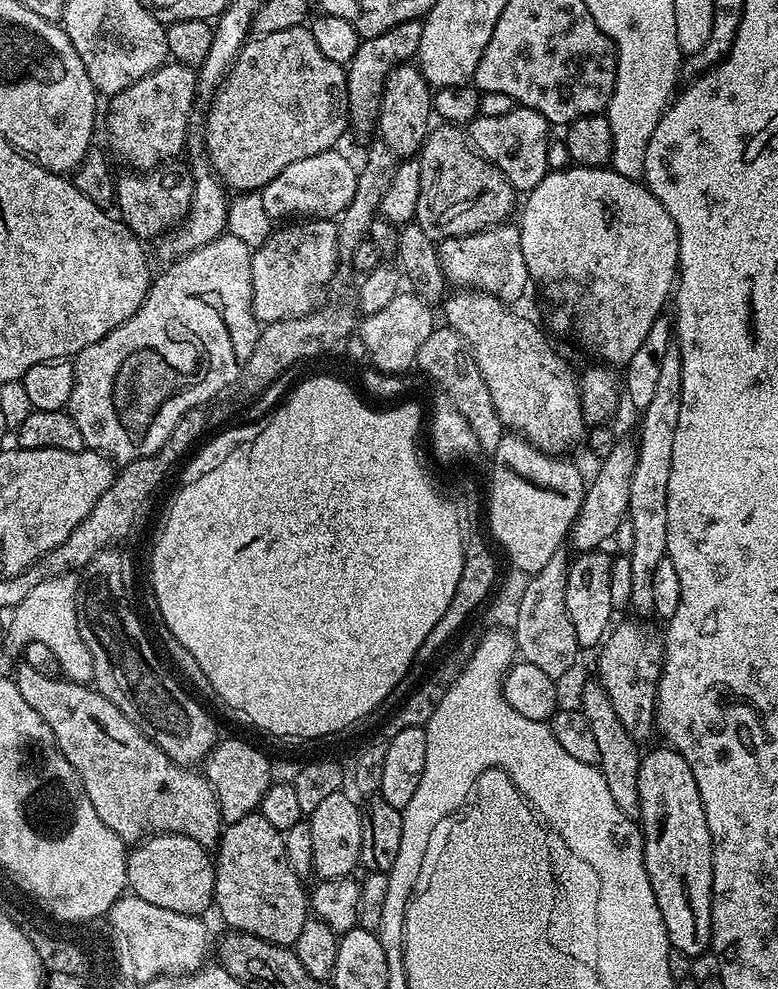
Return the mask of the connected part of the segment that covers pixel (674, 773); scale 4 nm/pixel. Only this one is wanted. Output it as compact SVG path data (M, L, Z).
M663 746L653 752L645 751L638 770L638 798L640 799L639 823L644 833L644 865L662 910L662 922L668 931L668 943L684 956L700 956L709 951L712 943L712 835L706 826L706 814L702 798L698 794L698 782L686 766L686 758L672 747Z

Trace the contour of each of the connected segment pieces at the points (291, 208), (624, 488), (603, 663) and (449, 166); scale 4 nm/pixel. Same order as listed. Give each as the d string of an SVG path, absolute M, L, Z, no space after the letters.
M329 150L322 154L314 154L310 158L302 158L302 162L290 162L278 178L274 178L260 192L262 203L266 206L266 214L273 218L288 216L284 218L311 218L313 220L330 220L339 217L341 212L350 206L350 198L354 198L356 189L357 169L340 153L340 150Z
M624 438L617 439L614 450L610 450L608 456L599 461L600 469L596 477L591 477L587 485L584 501L578 510L576 520L572 523L570 544L573 549L580 552L591 552L599 549L603 540L608 540L620 528L620 523L625 523L628 515L628 503L630 502L630 478L634 474L636 465L637 445Z
M618 624L607 633L599 649L601 652L598 680L604 685L610 698L610 706L614 706L614 714L618 714L622 726L626 726L626 730L634 738L641 738L640 736L646 735L654 728L656 683L660 681L662 671L662 644L657 637L655 640L654 637L639 632L632 624Z
M437 123L429 131L424 140L424 146L418 153L420 169L422 170L422 190L418 190L418 210L415 223L431 240L442 241L451 236L469 236L471 232L482 232L493 226L500 226L512 212L516 204L517 189L500 173L496 165L491 164L485 156L481 156L455 124Z

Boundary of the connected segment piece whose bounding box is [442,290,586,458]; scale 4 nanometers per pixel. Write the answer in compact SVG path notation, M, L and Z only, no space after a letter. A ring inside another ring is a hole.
M460 290L455 293L457 296L449 295L443 301L442 309L444 308L444 316L447 327L454 329L462 339L466 341L468 347L472 349L472 357L476 360L478 370L482 374L482 378L486 382L486 386L490 390L490 398L494 402L494 410L498 414L498 418L504 424L505 429L511 430L515 435L519 436L521 440L527 440L528 443L534 445L539 452L545 453L549 456L557 458L563 457L564 452L568 452L571 448L581 447L582 441L586 436L586 425L584 423L584 415L582 414L582 402L580 401L580 386L578 383L577 373L572 373L572 368L559 356L558 353L552 349L550 341L544 337L544 332L532 320L527 320L524 316L519 316L516 312L508 312L509 305L505 301L494 298L487 294L473 294L468 290Z

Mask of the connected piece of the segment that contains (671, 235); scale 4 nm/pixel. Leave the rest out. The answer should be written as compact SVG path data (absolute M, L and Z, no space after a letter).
M569 166L559 170L549 171L547 176L527 193L524 204L524 213L520 216L518 227L520 230L520 245L522 246L522 258L526 258L528 274L533 285L544 288L544 300L552 307L552 324L560 332L572 331L576 340L592 356L597 356L597 361L608 366L626 366L630 358L634 358L638 346L642 346L646 334L650 334L650 326L655 320L661 319L664 303L669 303L670 293L674 288L674 281L678 276L678 265L680 262L680 239L676 233L674 222L670 214L654 198L652 191L639 180L622 178L622 174L612 171L611 167L581 168Z

